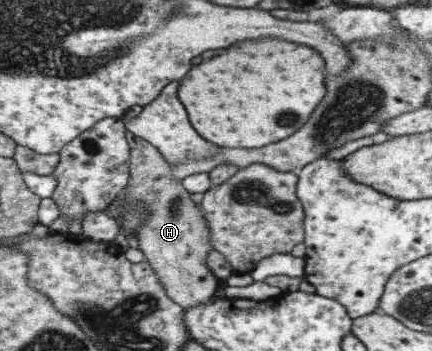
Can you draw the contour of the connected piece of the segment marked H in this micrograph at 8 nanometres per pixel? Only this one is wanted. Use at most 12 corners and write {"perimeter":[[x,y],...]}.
{"perimeter":[[129,130],[137,249],[182,310],[217,291],[197,196]]}

